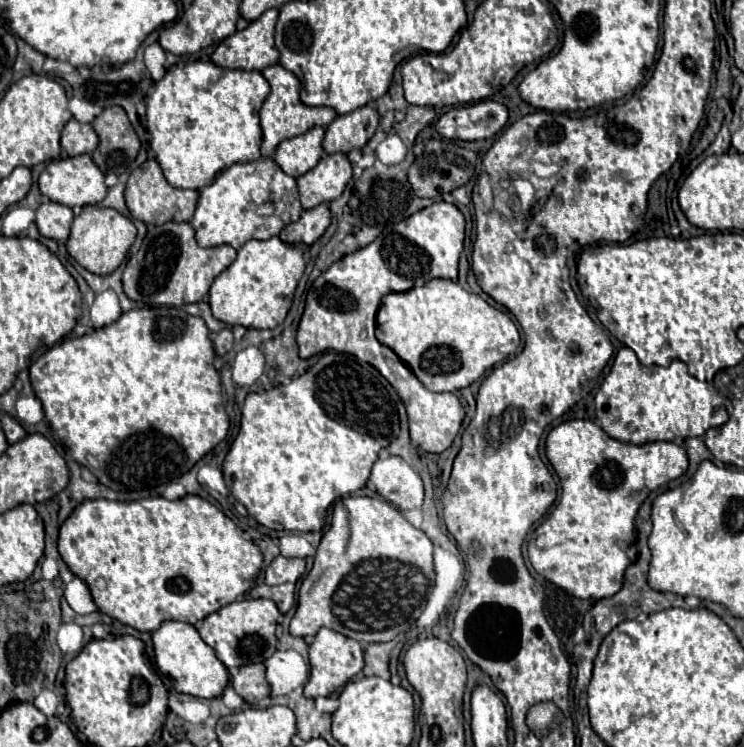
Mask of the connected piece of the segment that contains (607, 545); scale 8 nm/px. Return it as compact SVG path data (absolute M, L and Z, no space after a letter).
M572 419L556 425L548 433L546 457L562 483L562 497L556 509L546 517L542 525L536 527L528 541L530 563L544 579L578 599L612 597L620 591L624 571L630 563L626 557L626 549L632 543L634 517L642 501L646 499L644 495L680 477L688 469L686 451L672 441L652 441L642 445L624 443L608 437L602 427L591 419Z

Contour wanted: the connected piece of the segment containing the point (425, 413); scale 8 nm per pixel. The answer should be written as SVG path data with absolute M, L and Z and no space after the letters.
M438 201L394 225L388 235L378 235L368 247L342 257L312 283L296 335L302 359L334 349L376 367L406 405L412 443L428 453L442 453L452 445L464 421L464 407L456 393L428 391L400 357L376 339L376 311L380 299L390 291L408 291L430 279L458 281L464 229L462 211L452 203Z

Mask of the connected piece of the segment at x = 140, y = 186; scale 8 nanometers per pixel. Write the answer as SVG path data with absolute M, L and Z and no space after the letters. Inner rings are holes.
M150 159L130 173L126 191L124 191L124 199L130 209L130 215L146 225L164 225L172 219L176 223L190 223L194 209L196 209L196 201L198 201L198 191L184 191L184 189L170 187L162 175L158 161Z

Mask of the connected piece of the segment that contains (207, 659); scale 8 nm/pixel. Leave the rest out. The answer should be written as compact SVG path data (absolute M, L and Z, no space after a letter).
M164 621L160 629L152 633L152 641L154 641L154 653L156 653L156 667L160 669L160 673L170 677L178 693L186 693L200 699L222 697L224 689L230 683L228 669L216 657L214 649L202 641L198 631L190 623Z

